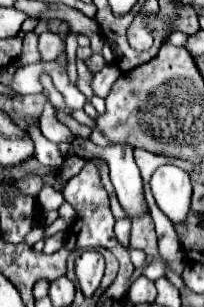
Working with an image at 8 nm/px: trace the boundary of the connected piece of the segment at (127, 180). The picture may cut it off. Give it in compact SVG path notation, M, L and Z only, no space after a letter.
M74 137L72 145L78 157L92 155L106 161L106 165L110 167L110 179L114 183L118 201L128 213L128 217L142 217L148 213L144 201L144 185L142 185L138 165L134 163L132 145L120 143L120 145L100 147L94 145L90 139L80 139L80 137Z

